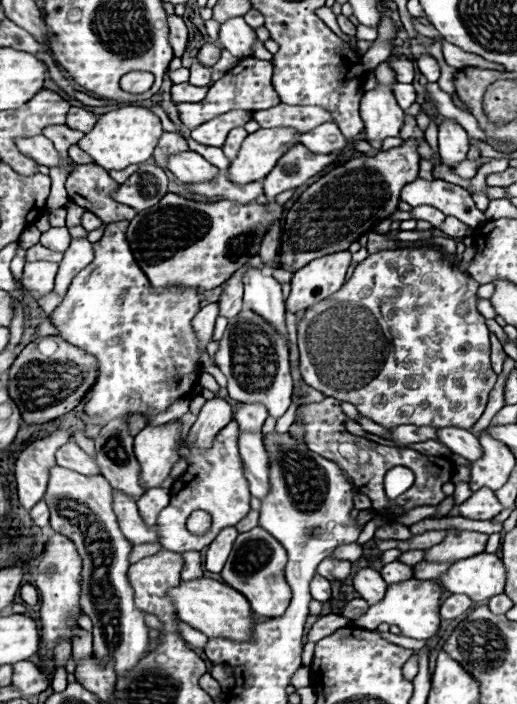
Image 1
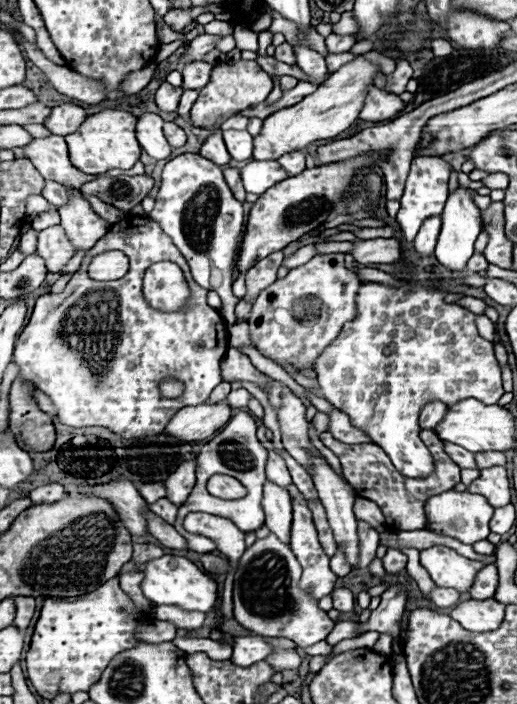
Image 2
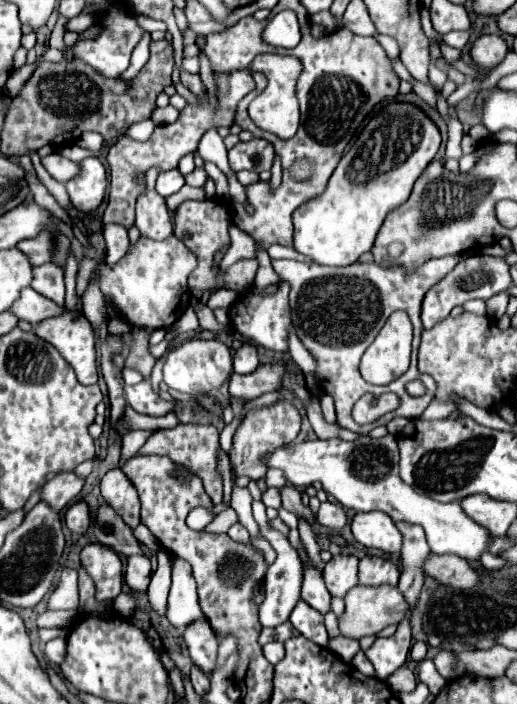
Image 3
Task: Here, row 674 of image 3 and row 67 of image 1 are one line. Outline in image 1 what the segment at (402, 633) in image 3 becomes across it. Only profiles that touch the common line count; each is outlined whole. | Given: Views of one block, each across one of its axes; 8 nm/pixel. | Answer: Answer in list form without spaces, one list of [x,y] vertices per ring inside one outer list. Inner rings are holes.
[[[378,64],[374,74],[378,80],[378,88],[364,92],[364,98],[360,102],[360,116],[364,120],[364,132],[368,142],[374,148],[380,148],[384,138],[400,134],[400,128],[404,124],[404,112],[396,104],[396,98],[390,90],[390,86],[396,82],[390,64]]]

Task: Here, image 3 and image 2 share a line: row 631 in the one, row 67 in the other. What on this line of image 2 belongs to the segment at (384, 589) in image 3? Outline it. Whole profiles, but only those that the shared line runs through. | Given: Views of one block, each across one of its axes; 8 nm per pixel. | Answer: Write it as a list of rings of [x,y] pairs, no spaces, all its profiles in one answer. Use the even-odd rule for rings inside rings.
[[[360,54],[352,62],[340,66],[334,74],[330,74],[328,80],[322,82],[318,90],[308,94],[302,102],[270,114],[264,120],[260,136],[254,138],[252,160],[278,160],[286,152],[302,150],[316,140],[336,138],[338,134],[348,130],[358,120],[358,112],[364,106],[368,88],[374,86],[374,76],[380,72],[382,70],[378,64],[370,62]]]

